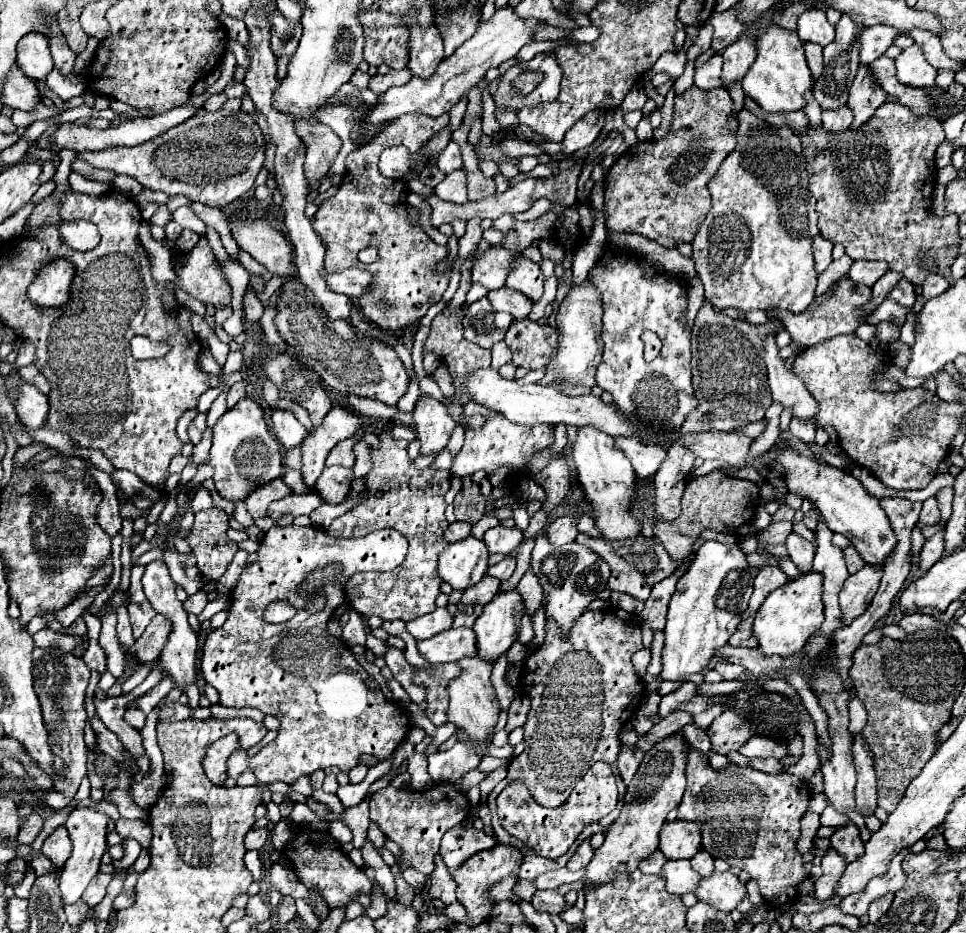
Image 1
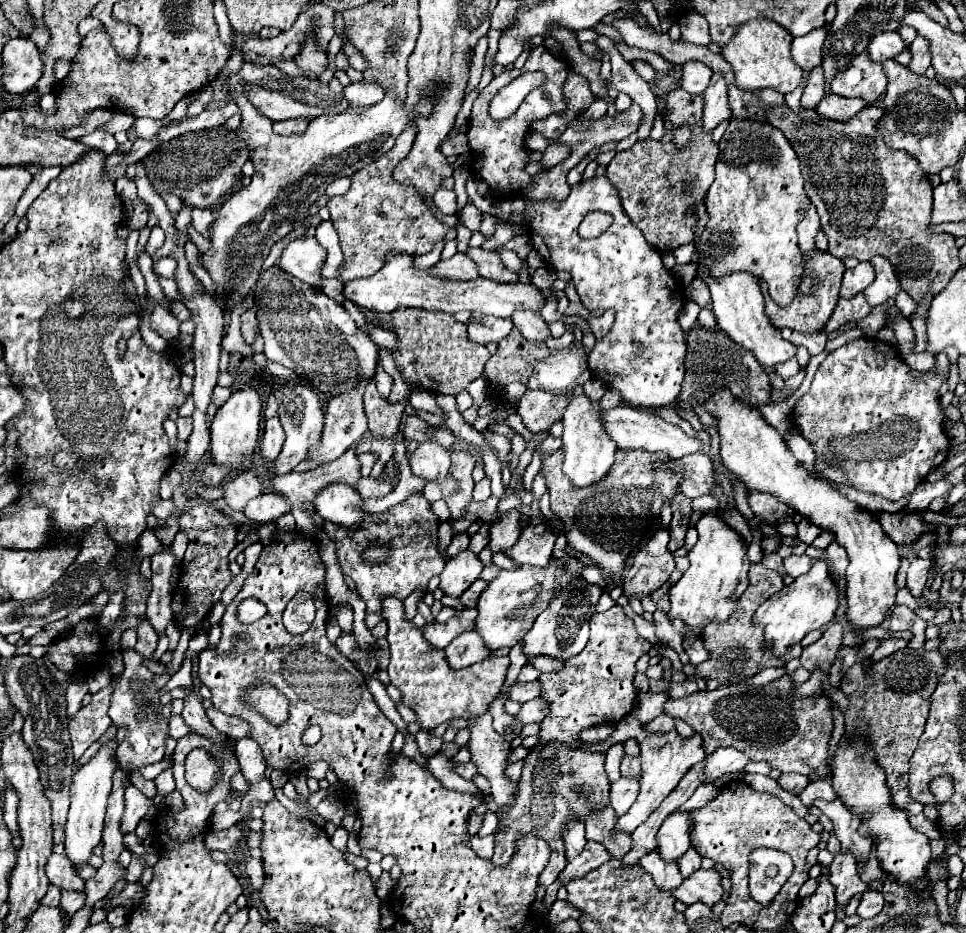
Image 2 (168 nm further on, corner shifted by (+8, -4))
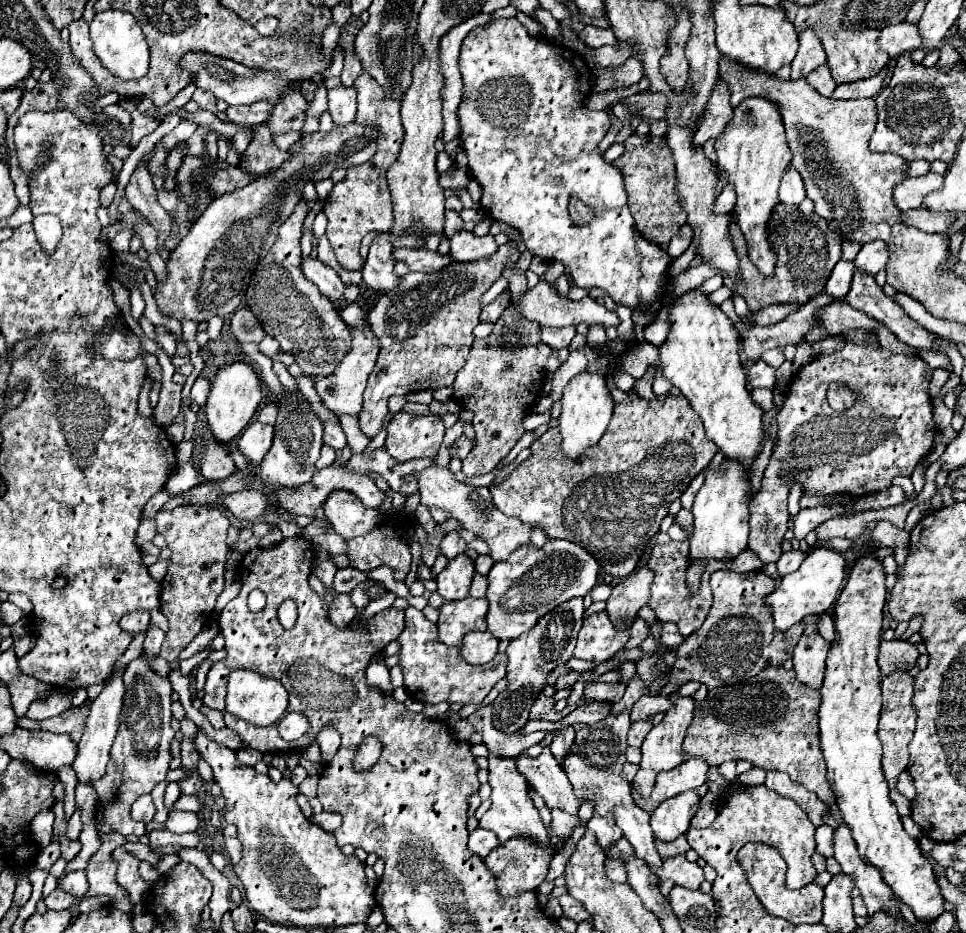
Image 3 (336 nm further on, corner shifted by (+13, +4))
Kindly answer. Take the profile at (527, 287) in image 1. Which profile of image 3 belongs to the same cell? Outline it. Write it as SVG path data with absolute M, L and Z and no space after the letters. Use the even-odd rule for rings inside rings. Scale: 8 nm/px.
M461 230L451 238L451 254L457 262L473 262L481 258L489 258L497 252L497 244L493 236L481 236L477 238L473 232Z

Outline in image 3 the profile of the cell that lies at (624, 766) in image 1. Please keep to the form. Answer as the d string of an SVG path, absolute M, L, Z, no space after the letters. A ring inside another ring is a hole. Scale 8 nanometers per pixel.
M597 812L593 814L593 818L589 820L587 828L595 834L597 842L603 846L603 848L609 848L615 840L619 840L623 834L621 834L621 828L617 828L615 820L613 820L613 814L609 816L597 816Z

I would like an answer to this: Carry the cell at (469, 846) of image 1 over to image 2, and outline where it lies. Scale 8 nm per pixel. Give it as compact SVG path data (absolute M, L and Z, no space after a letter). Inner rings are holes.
M472 836L470 838L470 846L472 850L476 852L476 856L480 858L492 858L492 852L494 852L494 836Z

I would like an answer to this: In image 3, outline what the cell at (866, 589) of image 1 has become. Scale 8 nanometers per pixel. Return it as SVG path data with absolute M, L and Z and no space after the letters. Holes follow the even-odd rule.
M807 626L801 640L795 646L793 662L797 678L809 688L819 690L825 676L825 658L829 652L829 642L819 634L816 626Z

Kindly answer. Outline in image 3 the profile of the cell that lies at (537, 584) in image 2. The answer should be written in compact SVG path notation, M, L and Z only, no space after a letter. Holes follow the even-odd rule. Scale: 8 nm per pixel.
M549 540L543 548L535 548L533 544L517 548L505 562L495 562L493 568L487 574L487 600L489 600L489 612L487 612L487 630L497 640L513 640L533 628L533 624L565 600L571 600L575 596L585 596L595 584L597 584L597 572L599 564L597 560L585 552L579 544L567 542L567 540Z

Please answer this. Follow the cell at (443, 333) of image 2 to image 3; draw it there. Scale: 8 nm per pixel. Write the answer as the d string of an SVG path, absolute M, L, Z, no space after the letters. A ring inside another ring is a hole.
M507 242L499 246L489 260L453 262L431 274L409 272L393 292L381 296L369 312L369 328L373 328L373 334L381 344L381 352L363 394L359 426L365 436L375 438L381 430L385 416L389 414L389 396L453 384L457 372L465 366L469 348L473 346L471 332L479 324L481 294L501 276L507 264L515 264L517 260L519 250Z

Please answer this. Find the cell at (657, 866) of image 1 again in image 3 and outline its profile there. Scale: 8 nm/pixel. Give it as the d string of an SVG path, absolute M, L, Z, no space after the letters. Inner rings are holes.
M565 728L565 732L561 732L561 734L557 734L557 736L553 738L549 750L553 750L555 760L557 760L559 764L563 764L563 760L571 754L573 740L575 740L575 732L573 732L571 728Z

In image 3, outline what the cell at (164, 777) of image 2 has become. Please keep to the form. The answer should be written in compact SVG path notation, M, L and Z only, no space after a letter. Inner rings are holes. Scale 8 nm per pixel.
M171 782L167 785L165 790L164 804L168 811L173 809L173 804L181 794L178 783Z

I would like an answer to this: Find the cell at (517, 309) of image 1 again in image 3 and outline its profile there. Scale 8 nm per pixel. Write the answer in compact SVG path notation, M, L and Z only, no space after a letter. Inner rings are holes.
M541 328L541 340L551 348L569 346L573 336L575 336L575 328Z

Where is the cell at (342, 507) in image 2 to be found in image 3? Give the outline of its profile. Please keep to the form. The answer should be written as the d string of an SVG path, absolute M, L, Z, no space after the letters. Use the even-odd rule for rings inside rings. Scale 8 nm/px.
M333 490L323 504L323 510L333 530L345 540L363 536L383 524L383 516L379 510L365 508L353 492L345 490Z

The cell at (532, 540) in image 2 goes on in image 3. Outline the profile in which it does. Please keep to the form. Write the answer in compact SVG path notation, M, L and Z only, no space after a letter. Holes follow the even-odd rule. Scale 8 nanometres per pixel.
M433 460L431 466L427 466L419 476L419 492L421 492L421 504L443 508L451 514L451 518L459 520L467 530L475 532L481 540L485 540L491 548L493 560L505 560L515 552L519 546L525 546L531 542L531 532L527 524L523 524L517 518L509 518L503 512L499 512L491 500L489 488L475 488L463 482L457 482L453 472L449 468L443 468Z

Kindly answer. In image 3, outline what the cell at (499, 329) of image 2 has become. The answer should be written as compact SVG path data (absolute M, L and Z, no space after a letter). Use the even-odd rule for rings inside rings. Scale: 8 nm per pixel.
M505 294L497 296L491 304L487 304L487 306L481 310L481 322L491 322L491 324L495 324L497 318L503 314L503 310L505 310L507 306L509 306L507 296L505 296Z

